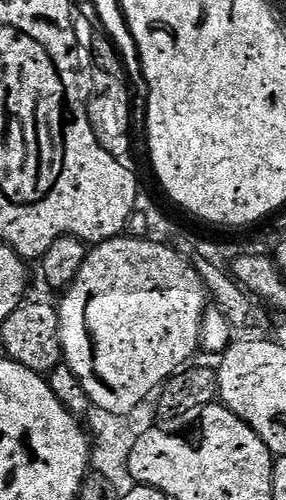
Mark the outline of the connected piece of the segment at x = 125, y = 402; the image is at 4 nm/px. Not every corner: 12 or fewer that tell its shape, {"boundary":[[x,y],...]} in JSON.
{"boundary":[[122,235],[59,301],[64,364],[126,416],[201,345],[196,268]]}

